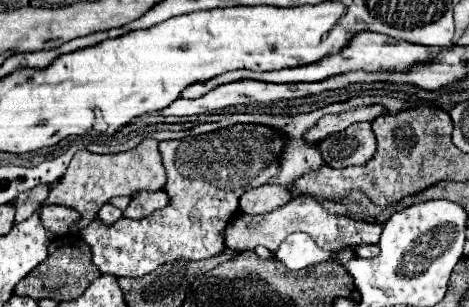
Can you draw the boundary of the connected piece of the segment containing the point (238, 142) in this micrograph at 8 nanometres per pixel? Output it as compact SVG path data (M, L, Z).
M238 124L226 130L188 136L184 140L166 140L160 142L160 154L164 160L164 168L168 174L168 182L164 190L170 196L170 206L152 212L142 220L120 218L112 226L106 226L94 220L86 230L82 230L82 238L88 242L92 250L92 262L98 266L102 274L120 276L146 276L148 272L156 270L158 266L174 260L204 260L216 256L224 250L224 238L220 232L230 222L230 216L236 214L238 200L246 190L258 188L262 184L272 182L278 174L280 152L284 146L284 138L268 128L268 126L254 126L254 124Z

